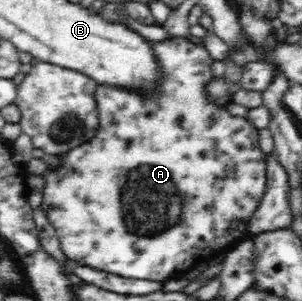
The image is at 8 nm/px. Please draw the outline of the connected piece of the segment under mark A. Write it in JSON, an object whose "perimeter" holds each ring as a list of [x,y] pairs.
{"perimeter":[[[172,37],[165,39],[163,41],[156,41],[152,43],[152,47],[156,50],[156,56],[159,58],[159,62],[161,62],[162,73],[164,73],[164,82],[162,82],[162,86],[167,87],[168,92],[163,99],[153,98],[143,98],[141,94],[137,94],[137,92],[132,92],[130,90],[124,90],[122,87],[110,87],[108,85],[98,85],[95,90],[95,103],[97,104],[99,111],[99,127],[96,133],[96,136],[89,140],[88,143],[81,144],[76,148],[70,149],[68,152],[64,152],[62,155],[58,155],[63,162],[57,171],[51,171],[48,167],[42,172],[42,176],[44,177],[44,199],[42,200],[42,209],[44,209],[45,215],[49,220],[49,223],[52,224],[55,228],[56,236],[58,236],[58,240],[60,246],[62,247],[63,253],[67,256],[68,260],[73,262],[78,262],[78,265],[82,267],[92,267],[92,268],[100,268],[100,270],[104,270],[104,272],[109,272],[110,274],[116,274],[116,276],[122,276],[122,278],[138,278],[138,280],[153,280],[154,282],[165,283],[167,280],[172,280],[176,278],[186,277],[187,273],[195,266],[198,265],[201,261],[208,261],[210,258],[213,258],[223,252],[225,252],[229,248],[234,248],[238,242],[242,242],[244,238],[248,238],[251,236],[251,232],[248,231],[248,220],[252,218],[252,214],[256,212],[256,208],[260,206],[262,198],[264,197],[264,190],[266,190],[266,154],[262,152],[262,149],[259,145],[259,130],[252,126],[251,122],[248,122],[245,117],[233,116],[228,113],[228,109],[226,107],[218,107],[213,106],[212,102],[209,102],[207,98],[205,98],[203,92],[203,86],[207,83],[210,77],[212,77],[212,64],[215,62],[212,59],[210,53],[208,53],[208,48],[205,46],[198,46],[198,42],[196,44],[192,44],[192,42],[188,42],[188,38],[182,37]]]}

